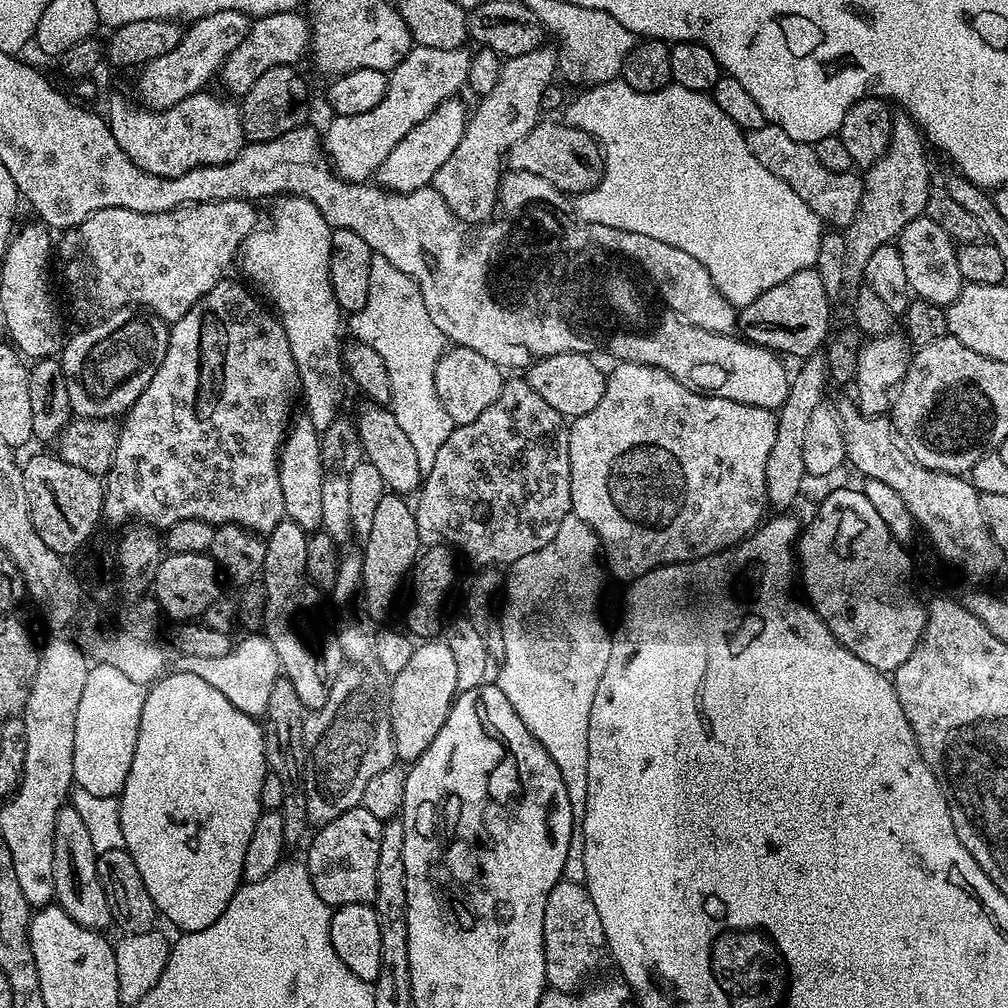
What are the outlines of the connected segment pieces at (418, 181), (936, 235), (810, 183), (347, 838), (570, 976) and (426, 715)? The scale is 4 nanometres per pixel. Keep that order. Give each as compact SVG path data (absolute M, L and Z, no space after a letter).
M455 96L447 99L442 106L438 106L430 114L430 118L423 119L414 126L401 142L394 146L390 152L390 157L379 168L376 180L377 183L389 191L413 192L416 189L427 187L433 183L438 170L442 168L454 150L458 148L458 143L462 140L467 124L468 108Z
M926 214L905 226L898 237L898 247L902 254L902 266L906 270L906 282L919 299L929 300L947 306L958 298L966 281L958 266L958 247L955 240L937 226Z
M765 122L760 128L751 129L746 139L754 158L758 158L758 162L762 162L770 174L774 174L774 178L786 182L786 186L790 186L790 190L794 190L794 194L798 194L798 198L802 198L802 202L814 210L821 222L836 230L847 229L862 202L864 189L863 179L855 171L826 170L826 166L818 162L818 154L813 145L798 142L798 138L790 138L790 134L786 134L786 130L777 124Z
M363 806L338 814L323 825L308 848L308 873L318 896L330 906L372 904L376 894L378 850L382 850L382 821Z
M561 879L546 898L544 919L544 957L546 984L557 992L575 992L585 983L592 967L600 960L600 948L605 947L602 922L587 887L575 880Z
M440 638L417 643L410 662L403 666L400 673L393 675L390 681L392 689L386 692L386 707L396 759L400 762L415 762L422 754L426 754L430 742L438 738L438 730L442 730L452 709L452 701L458 695L454 654Z

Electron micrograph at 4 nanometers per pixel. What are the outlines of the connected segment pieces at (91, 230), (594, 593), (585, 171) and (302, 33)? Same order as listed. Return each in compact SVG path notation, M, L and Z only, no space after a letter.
M218 200L205 204L186 204L165 212L139 212L107 208L91 212L88 217L63 233L58 240L58 260L64 263L64 284L72 299L72 308L89 321L103 320L119 308L133 306L147 310L165 322L174 322L190 310L214 287L225 279L227 270L237 259L244 237L257 227L256 212L251 203L242 200Z
M569 515L562 518L558 534L534 554L518 558L507 569L506 583L502 588L504 614L499 617L502 637L506 646L505 656L500 664L498 683L500 689L510 698L510 706L518 710L518 718L526 722L530 734L554 758L562 782L566 782L566 794L570 797L573 825L584 823L586 810L586 762L590 758L588 731L590 730L590 706L594 706L594 693L606 662L610 662L610 646L613 633L604 625L596 613L596 599L600 596L600 568L596 565L598 541L590 525L582 518Z
M547 118L541 119L508 151L506 164L509 169L530 171L540 178L548 179L564 194L590 192L604 176L604 153L600 141L586 134L573 124L555 124Z
M299 11L279 12L253 19L246 38L238 42L238 46L225 58L224 65L220 67L218 84L220 80L221 86L225 88L223 91L229 97L243 98L250 86L254 86L254 82L258 82L258 78L266 74L266 70L274 70L274 66L283 64L299 65L299 60L309 55L311 43L311 23L307 15Z

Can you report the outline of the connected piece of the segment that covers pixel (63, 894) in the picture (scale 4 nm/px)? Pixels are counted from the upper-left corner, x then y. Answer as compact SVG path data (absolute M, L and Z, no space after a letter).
M70 806L60 808L58 818L54 822L55 903L63 912L70 914L74 922L93 930L104 930L107 924L113 923L113 919L106 890L102 890L102 882L98 878L97 855L78 810Z

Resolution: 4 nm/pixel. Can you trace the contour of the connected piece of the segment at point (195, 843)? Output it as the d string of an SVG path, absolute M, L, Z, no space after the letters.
M172 670L147 689L134 758L136 761L130 766L126 786L118 797L124 847L134 858L134 866L138 866L138 874L142 874L142 882L146 882L146 890L150 890L150 898L154 898L157 913L163 919L165 916L174 927L180 928L176 930L181 933L206 930L206 926L210 926L222 914L222 910L226 910L230 898L244 880L242 862L246 862L246 846L250 846L250 837L254 834L254 826L262 811L260 807L262 782L270 775L268 759L264 753L264 729L261 721L238 710L225 694L210 686L210 682L204 682L198 674Z

